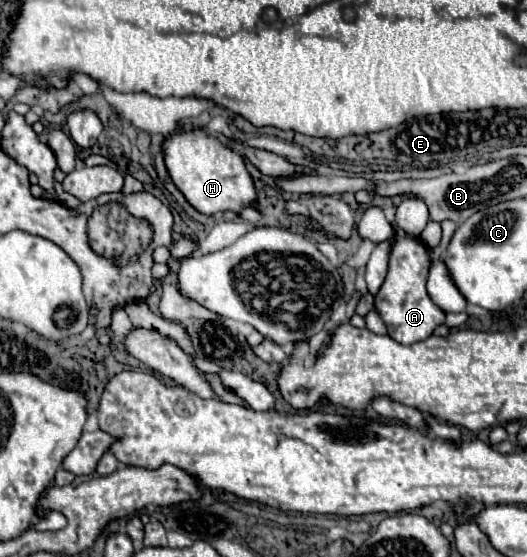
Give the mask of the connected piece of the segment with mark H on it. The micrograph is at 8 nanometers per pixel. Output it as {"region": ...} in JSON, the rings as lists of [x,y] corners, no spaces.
{"region":[[[177,128],[163,144],[165,164],[173,184],[183,192],[187,202],[201,214],[215,216],[219,212],[241,214],[241,210],[257,206],[257,190],[249,176],[243,158],[227,148],[221,140],[203,130]]]}

